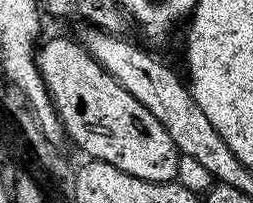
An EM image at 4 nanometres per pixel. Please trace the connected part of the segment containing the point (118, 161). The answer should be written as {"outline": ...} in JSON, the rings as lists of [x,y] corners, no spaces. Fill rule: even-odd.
{"outline":[[[53,38],[46,43],[44,41],[38,49],[37,59],[69,142],[71,140],[79,149],[86,150],[90,159],[111,164],[139,180],[171,182],[176,179],[179,153],[171,137],[155,116],[109,75],[76,39]]]}

